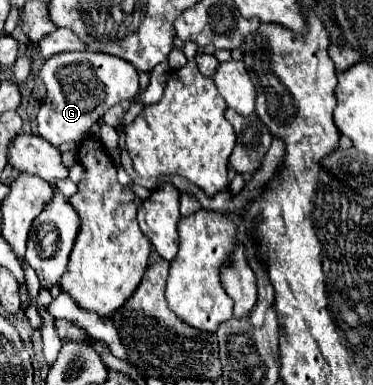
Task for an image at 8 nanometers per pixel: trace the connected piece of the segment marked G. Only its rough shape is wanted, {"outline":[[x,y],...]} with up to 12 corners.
{"outline":[[107,53],[51,55],[37,131],[79,143],[139,91],[137,69]]}

